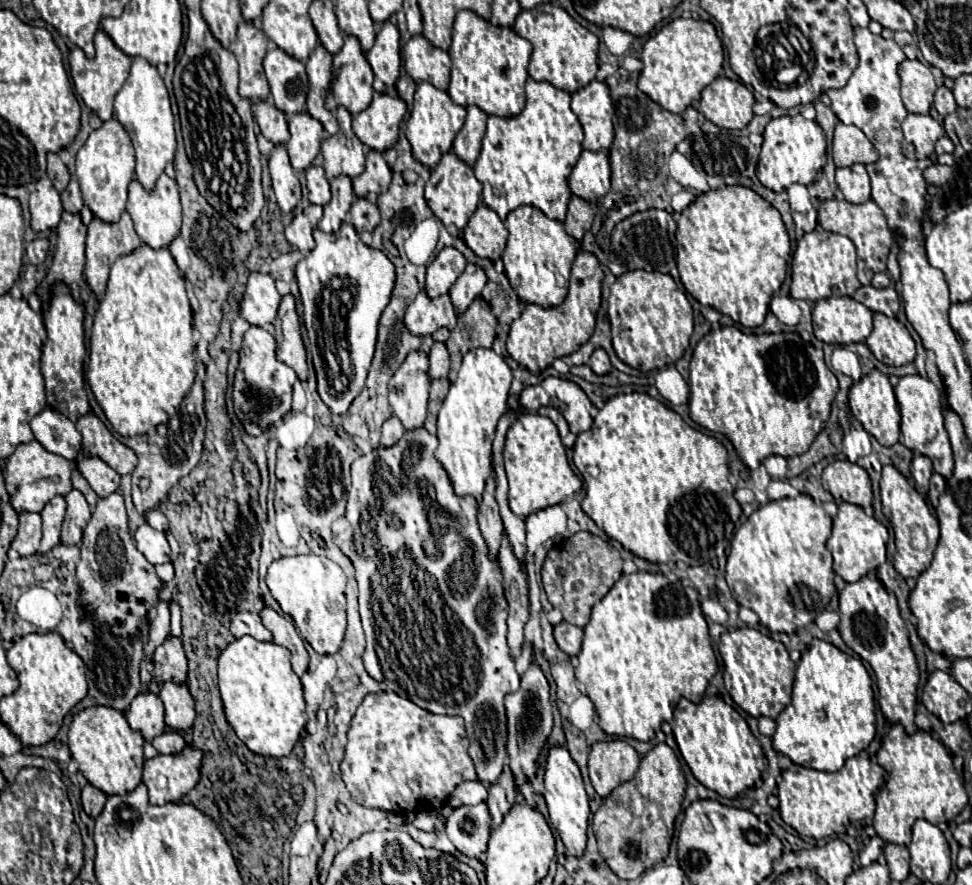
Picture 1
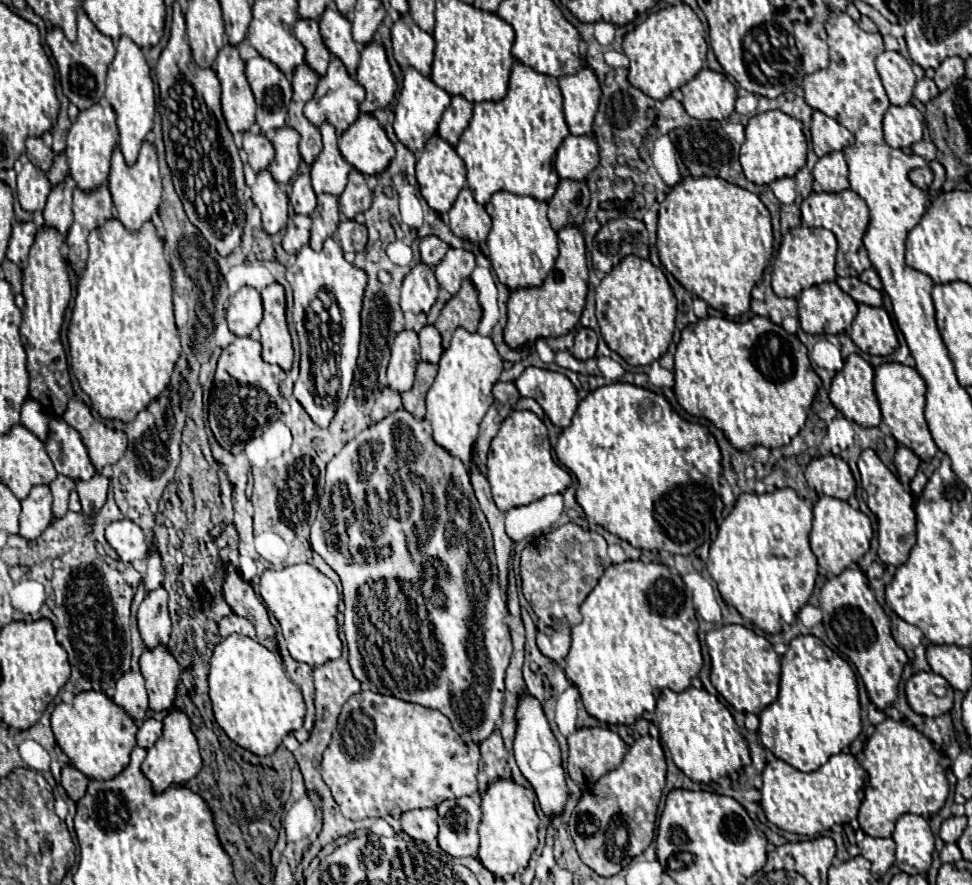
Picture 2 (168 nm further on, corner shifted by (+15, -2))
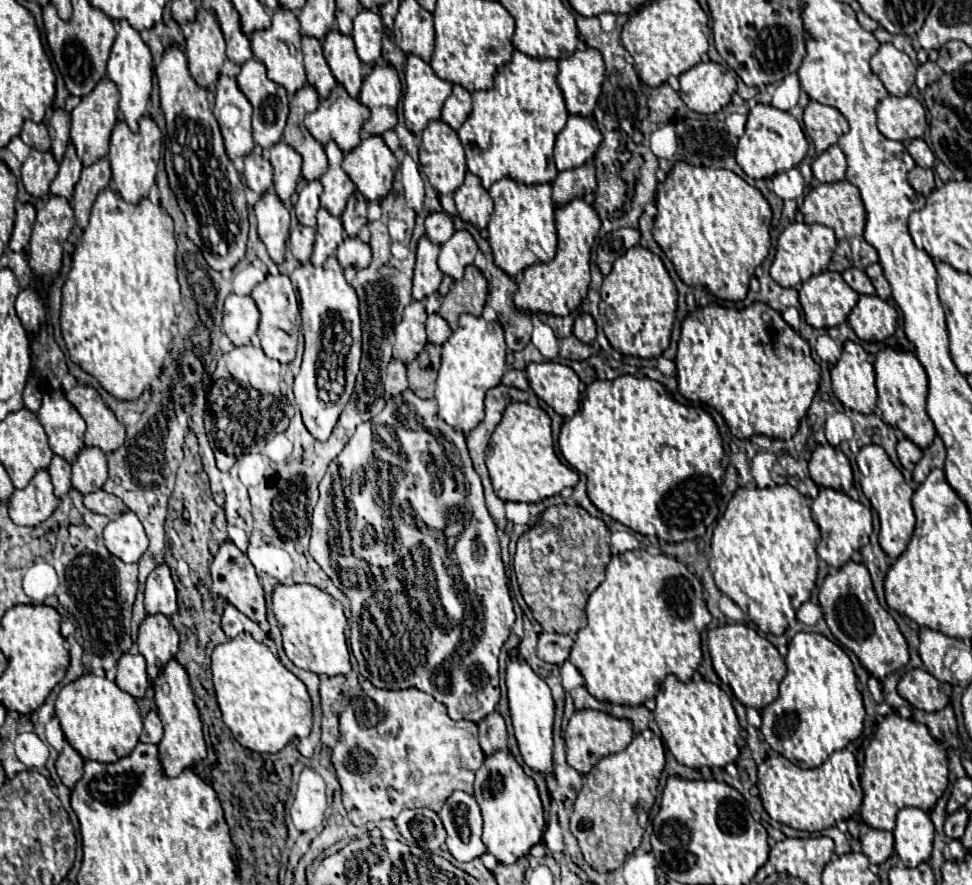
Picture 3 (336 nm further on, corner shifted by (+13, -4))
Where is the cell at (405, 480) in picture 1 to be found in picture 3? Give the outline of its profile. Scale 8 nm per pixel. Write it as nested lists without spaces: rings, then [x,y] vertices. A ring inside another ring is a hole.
[[[406,390],[406,392],[390,398],[380,414],[376,414],[368,422],[362,422],[356,428],[356,434],[352,436],[352,440],[348,440],[344,450],[332,462],[324,480],[320,480],[318,488],[320,488],[320,500],[314,508],[312,524],[310,524],[312,526],[310,554],[320,564],[320,568],[328,574],[328,578],[334,582],[334,586],[340,588],[350,600],[354,622],[358,624],[358,626],[352,626],[354,630],[352,630],[352,638],[350,638],[350,648],[360,664],[360,672],[378,688],[402,690],[402,688],[416,686],[418,690],[434,696],[438,702],[446,704],[448,716],[454,720],[464,718],[464,720],[478,722],[480,718],[494,712],[494,708],[500,700],[498,654],[500,654],[502,644],[508,640],[510,626],[514,624],[514,610],[512,610],[512,600],[510,600],[510,592],[508,592],[508,584],[506,584],[506,570],[504,570],[504,564],[500,558],[496,524],[486,510],[482,482],[480,482],[478,472],[474,472],[472,460],[468,456],[466,436],[462,436],[462,432],[458,432],[456,428],[450,428],[444,420],[440,420],[434,398],[422,400],[422,398],[414,396],[414,392]],[[366,566],[372,566],[372,570],[374,570],[374,586],[370,586],[370,582],[368,582]],[[390,592],[406,592],[404,598],[406,598],[406,608],[410,608],[410,620],[402,620],[402,612],[398,612],[398,598],[402,598],[402,596],[390,596]],[[366,606],[368,606],[376,626],[372,624],[370,616],[366,616]]]

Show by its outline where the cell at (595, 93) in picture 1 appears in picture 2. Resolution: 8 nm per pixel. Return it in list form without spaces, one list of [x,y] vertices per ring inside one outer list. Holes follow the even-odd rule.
[[[584,66],[574,76],[558,78],[564,96],[564,116],[570,134],[592,134],[594,116],[600,102],[600,84],[594,72]]]

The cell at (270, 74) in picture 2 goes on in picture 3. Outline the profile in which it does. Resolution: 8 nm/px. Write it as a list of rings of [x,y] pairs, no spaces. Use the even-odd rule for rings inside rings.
[[[248,60],[246,64],[242,64],[240,74],[236,76],[238,88],[242,90],[242,94],[250,100],[254,114],[252,114],[252,138],[260,148],[270,148],[274,144],[280,142],[282,138],[282,130],[286,126],[286,118],[288,118],[288,96],[286,90],[272,82],[266,76],[266,66],[258,60]]]

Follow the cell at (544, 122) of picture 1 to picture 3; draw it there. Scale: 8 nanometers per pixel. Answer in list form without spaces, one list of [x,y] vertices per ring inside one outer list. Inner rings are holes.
[[[514,50],[512,60],[496,70],[494,86],[490,90],[478,90],[472,94],[474,108],[466,118],[466,122],[460,126],[458,136],[466,150],[468,170],[482,180],[484,188],[490,188],[496,180],[504,176],[510,176],[522,184],[544,184],[556,178],[558,170],[554,166],[554,156],[552,156],[554,140],[568,120],[564,96],[556,82],[556,74],[558,74],[556,60],[532,58],[522,54],[520,50]]]

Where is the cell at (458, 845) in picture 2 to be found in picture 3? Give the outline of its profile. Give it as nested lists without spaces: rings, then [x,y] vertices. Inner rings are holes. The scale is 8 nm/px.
[[[454,792],[438,816],[448,832],[446,846],[456,860],[468,862],[486,852],[486,846],[482,844],[482,816],[474,796]]]

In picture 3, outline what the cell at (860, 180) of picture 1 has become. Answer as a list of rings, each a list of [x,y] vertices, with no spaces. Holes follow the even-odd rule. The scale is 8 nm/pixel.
[[[838,144],[830,146],[812,164],[812,172],[820,182],[838,182],[846,176],[846,156]]]

